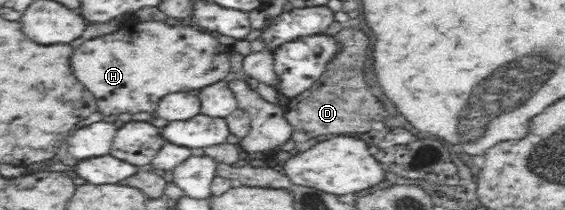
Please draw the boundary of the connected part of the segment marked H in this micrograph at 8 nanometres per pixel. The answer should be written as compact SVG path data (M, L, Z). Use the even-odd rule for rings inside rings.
M134 20L132 24L82 42L72 54L72 70L76 79L84 86L85 90L93 95L97 101L96 110L104 116L111 114L138 114L156 110L158 102L168 94L188 93L191 90L201 90L216 82L224 80L232 73L230 67L230 54L232 46L221 44L217 38L206 30L194 30L190 26L170 26L162 20Z

